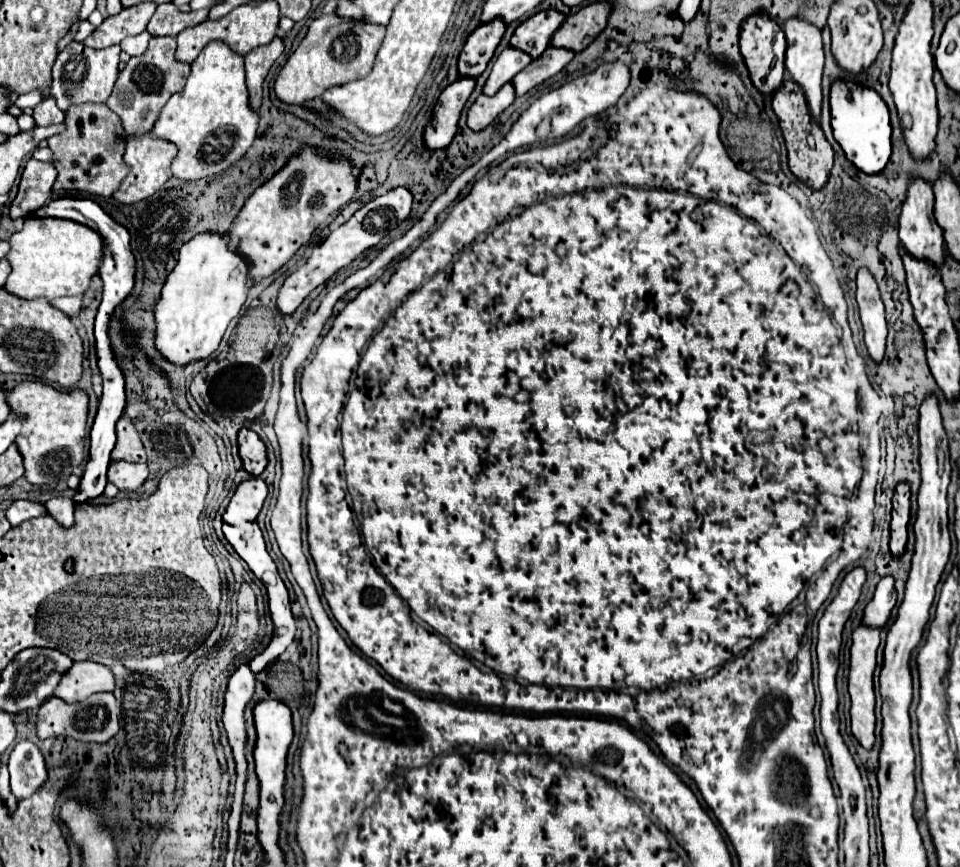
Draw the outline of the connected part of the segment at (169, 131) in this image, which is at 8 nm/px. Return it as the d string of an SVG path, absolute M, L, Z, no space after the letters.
M210 41L192 61L186 87L174 93L164 105L154 129L156 137L164 137L178 145L178 155L172 161L172 175L184 181L222 173L234 165L256 139L260 113L250 105L246 87L244 55L234 53L224 41Z

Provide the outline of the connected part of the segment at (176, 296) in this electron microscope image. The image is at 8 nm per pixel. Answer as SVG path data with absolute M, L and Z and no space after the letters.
M198 233L180 247L178 263L168 275L162 297L154 307L156 347L168 361L186 365L218 349L228 323L246 301L250 289L248 269L248 261L230 247L226 233Z

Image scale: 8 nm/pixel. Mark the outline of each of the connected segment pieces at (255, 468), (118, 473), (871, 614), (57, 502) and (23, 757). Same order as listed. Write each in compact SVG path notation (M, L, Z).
M240 429L238 447L240 447L240 457L244 461L244 469L254 477L260 475L268 465L266 445L262 443L262 439L252 429Z
M114 461L108 469L108 481L112 481L120 491L136 491L148 479L150 471L146 463Z
M888 575L878 583L872 601L866 605L862 625L884 629L890 621L894 605L896 605L896 589L894 589L894 579Z
M52 497L46 501L48 513L64 527L72 527L74 523L74 501L70 497Z
M20 741L10 753L10 787L16 799L32 797L48 779L48 769L40 749L32 741Z

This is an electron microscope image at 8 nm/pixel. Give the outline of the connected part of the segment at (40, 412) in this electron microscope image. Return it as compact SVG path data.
M22 381L10 391L8 403L16 415L28 415L24 429L16 437L20 455L24 457L24 477L34 485L58 485L60 479L70 477L72 471L84 461L84 437L88 419L86 391L58 391L52 385L40 381Z

